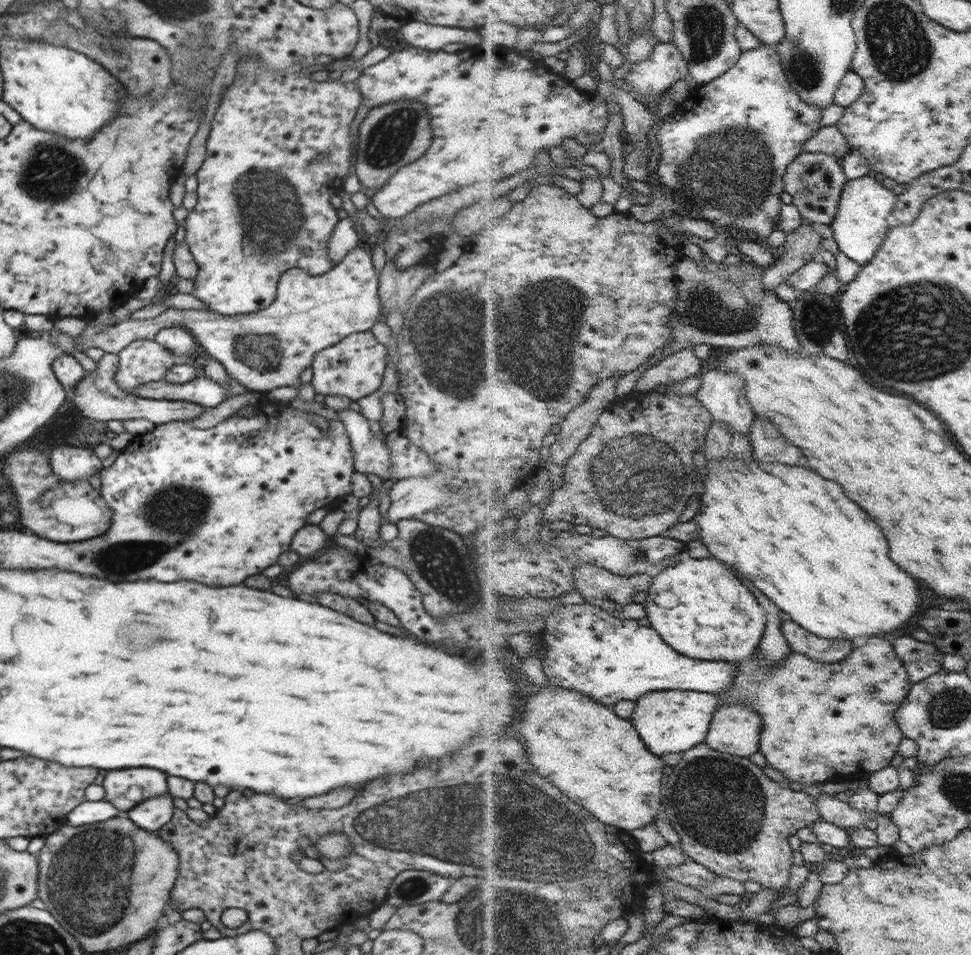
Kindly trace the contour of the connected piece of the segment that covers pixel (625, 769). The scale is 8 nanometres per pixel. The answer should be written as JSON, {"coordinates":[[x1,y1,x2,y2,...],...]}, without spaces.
{"coordinates":[[550,684,550,688,530,698,526,714,518,722,518,728,522,734,526,734,524,738,528,742,528,750,532,752,532,764,540,766,544,778,552,778,552,784,556,784,572,801,582,804,602,822,631,832,656,823,658,814,664,808,662,788,666,762,646,746,647,742,644,742,636,725,631,719,622,718,614,706,609,707,579,690]]}

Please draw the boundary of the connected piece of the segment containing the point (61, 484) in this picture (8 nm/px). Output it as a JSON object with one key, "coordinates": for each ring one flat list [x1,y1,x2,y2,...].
{"coordinates":[[18,447,10,450,9,455,6,454,4,476,16,491,22,512,22,524,26,528,52,542,80,542,100,536,104,534,104,530,108,530,113,512,107,507,100,489,92,488,86,478,74,481,62,480,54,474,46,455,38,452,36,448]]}

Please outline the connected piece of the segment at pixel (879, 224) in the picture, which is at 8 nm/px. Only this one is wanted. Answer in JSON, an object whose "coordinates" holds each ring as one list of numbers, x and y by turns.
{"coordinates":[[869,175,864,178,851,178,844,189,838,216,832,224,841,251,863,266,874,260,891,233,888,218,895,214,899,202,899,194,896,194,894,189,886,187,886,183,884,184,880,178]]}

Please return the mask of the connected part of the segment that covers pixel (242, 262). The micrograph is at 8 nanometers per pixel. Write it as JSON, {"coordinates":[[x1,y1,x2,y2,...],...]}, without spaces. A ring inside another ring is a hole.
{"coordinates":[[240,64,240,70,246,74,242,80,236,80,223,94,220,106,218,106,214,118,212,118,211,131,209,139,206,142,204,162,195,172,198,179,197,204,189,210,189,215,184,221,186,229,185,243,189,246,190,252,196,261,198,272,195,276,194,289,191,295,198,301,204,303,204,307,212,313,223,315,224,317,234,317,236,315,251,314,266,309,274,303,279,286,279,278,292,268,300,268,310,276,320,276,327,273,335,262,330,258,328,243,338,218,338,210,329,200,334,193,340,192,343,181,348,176,350,168,350,157,352,148,352,139,346,127,352,122,357,109,361,104,362,93,358,91,354,82,337,81,312,81,309,75,300,75,299,72,304,68,301,65,295,65,292,69,284,70,282,78,276,78,278,74,264,74,260,66,256,64],[318,154,326,154,321,161,312,161]]}

